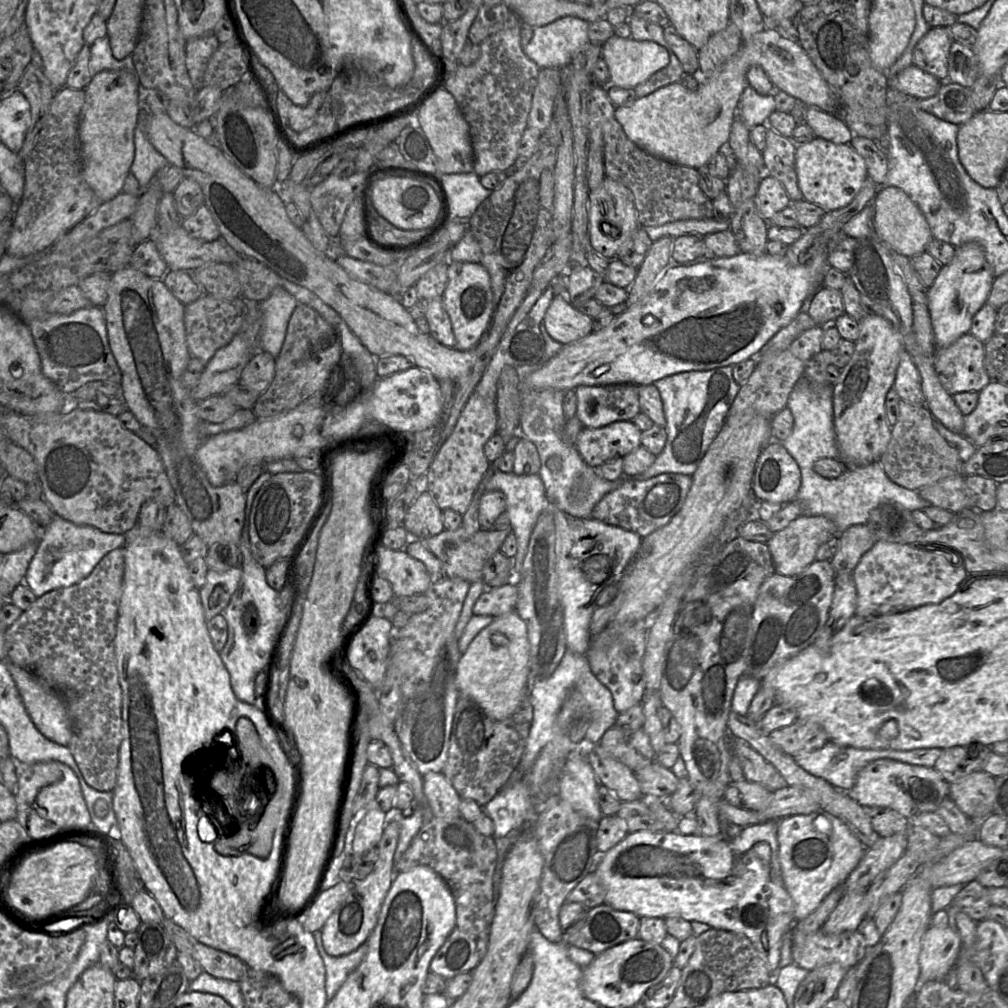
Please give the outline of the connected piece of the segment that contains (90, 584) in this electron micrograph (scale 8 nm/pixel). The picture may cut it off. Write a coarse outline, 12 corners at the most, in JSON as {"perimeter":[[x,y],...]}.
{"perimeter":[[124,549],[4,631],[64,700],[86,783],[116,786]]}

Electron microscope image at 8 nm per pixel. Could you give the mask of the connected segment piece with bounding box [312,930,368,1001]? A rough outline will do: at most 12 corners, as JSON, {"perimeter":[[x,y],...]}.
{"perimeter":[[321,931],[312,932],[325,966],[328,1001],[363,961],[368,940],[339,957],[326,953]]}

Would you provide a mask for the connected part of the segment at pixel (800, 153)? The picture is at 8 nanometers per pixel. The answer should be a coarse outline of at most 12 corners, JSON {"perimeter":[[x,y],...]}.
{"perimeter":[[849,143],[796,145],[803,198],[850,204],[868,176]]}

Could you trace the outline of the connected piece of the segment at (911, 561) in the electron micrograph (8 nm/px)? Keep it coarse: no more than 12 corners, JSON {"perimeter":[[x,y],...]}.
{"perimeter":[[877,540],[855,615],[939,603],[968,575],[952,549]]}

